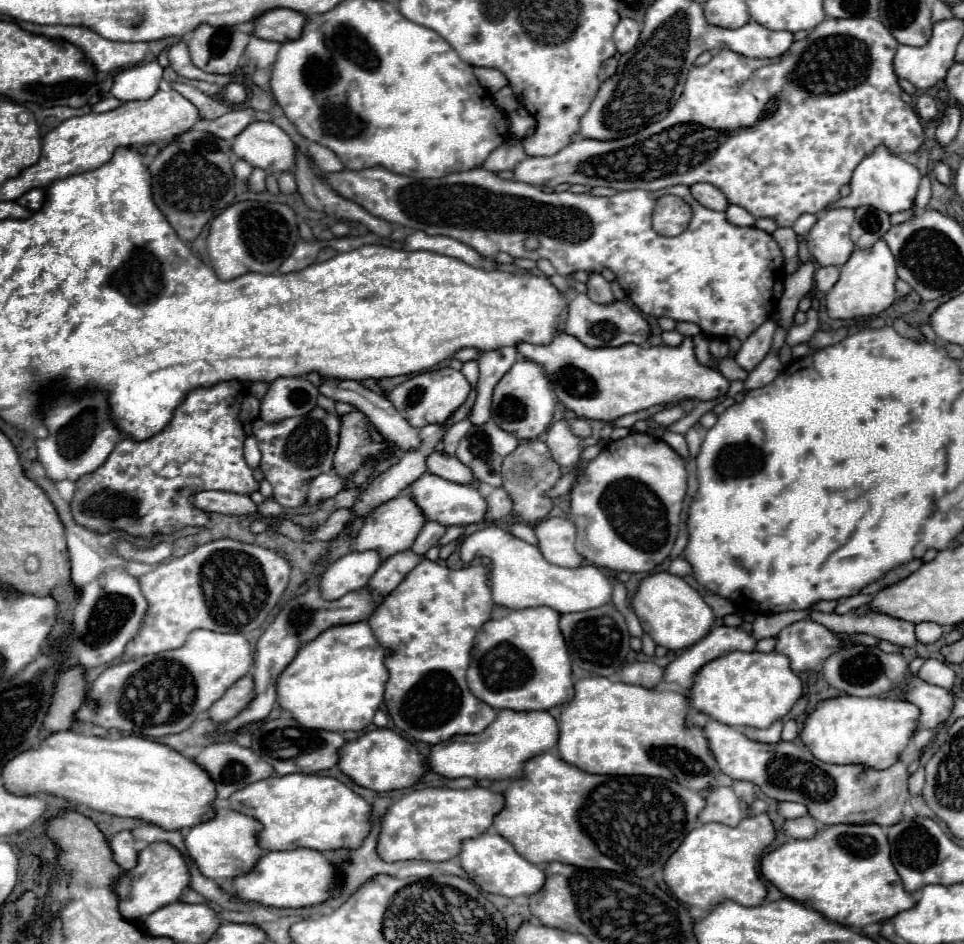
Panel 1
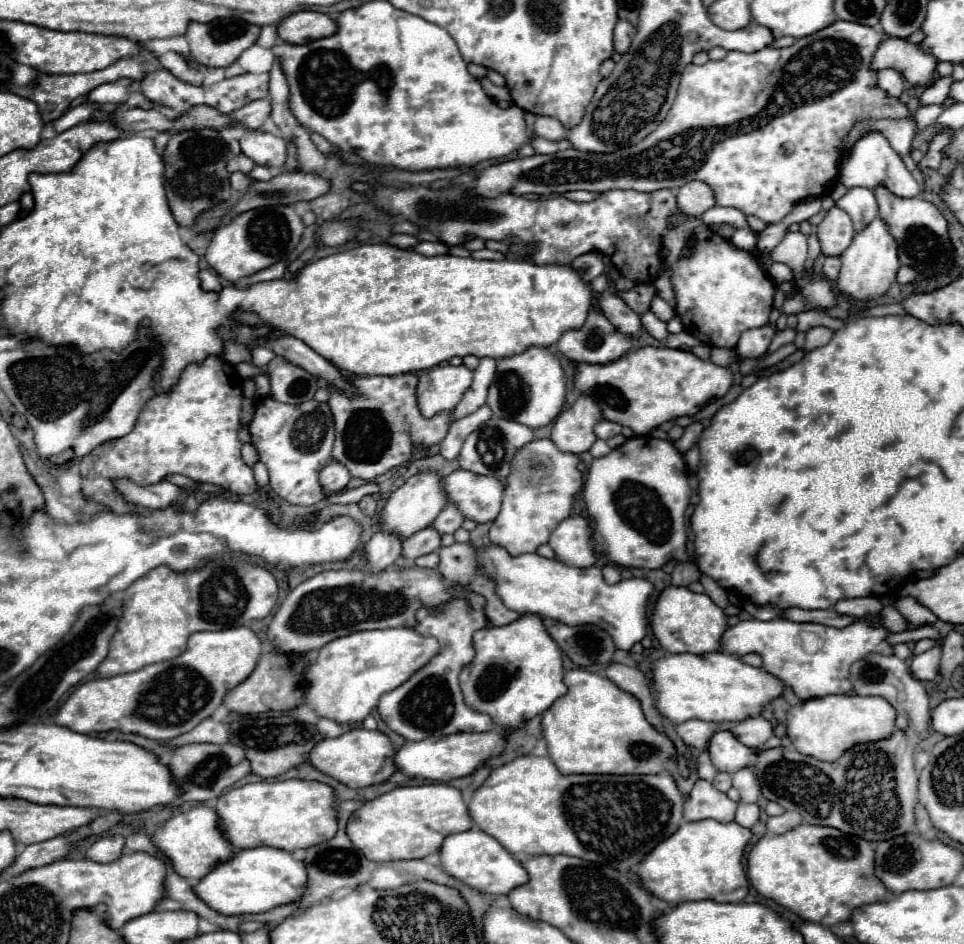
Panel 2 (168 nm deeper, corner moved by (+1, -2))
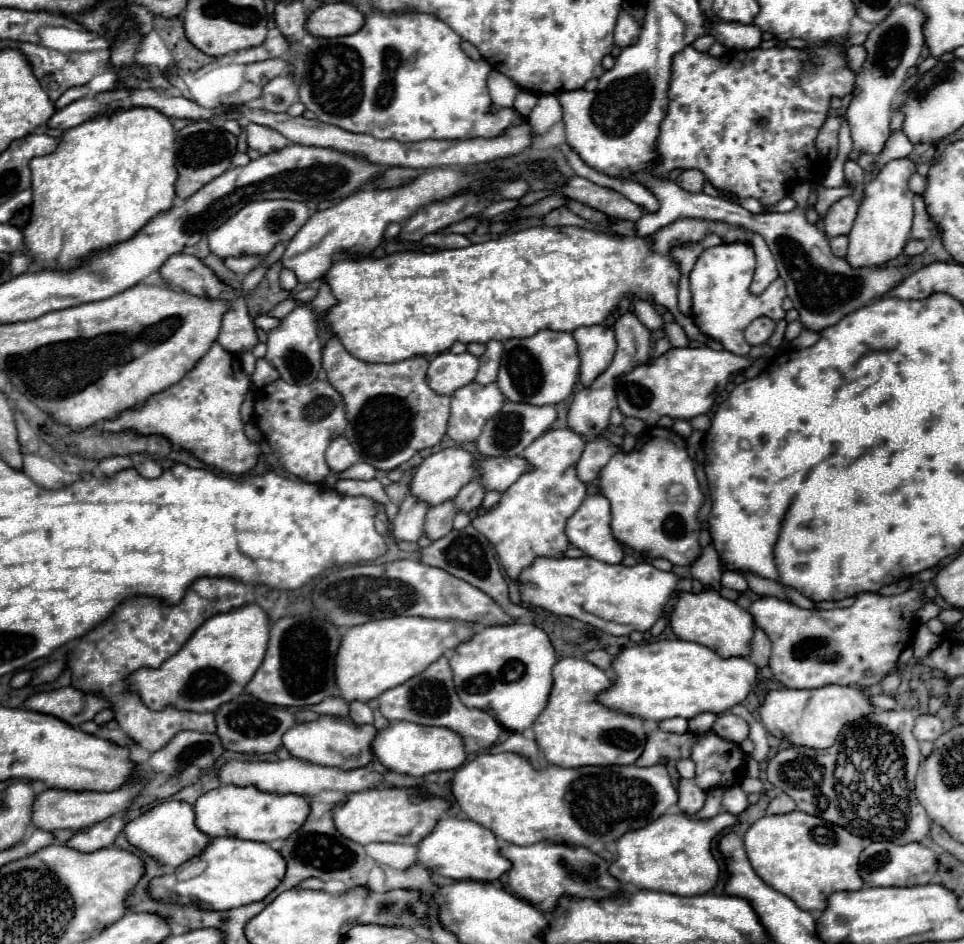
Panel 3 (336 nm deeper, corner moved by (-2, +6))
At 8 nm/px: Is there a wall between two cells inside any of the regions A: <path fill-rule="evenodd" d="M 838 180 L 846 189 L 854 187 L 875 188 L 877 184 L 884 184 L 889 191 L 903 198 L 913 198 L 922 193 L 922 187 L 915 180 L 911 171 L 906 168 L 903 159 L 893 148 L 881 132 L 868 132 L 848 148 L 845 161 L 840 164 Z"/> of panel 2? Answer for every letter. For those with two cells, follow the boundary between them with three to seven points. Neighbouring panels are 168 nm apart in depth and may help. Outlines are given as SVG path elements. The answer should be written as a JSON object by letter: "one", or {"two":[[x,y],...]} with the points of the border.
{"A":"one"}

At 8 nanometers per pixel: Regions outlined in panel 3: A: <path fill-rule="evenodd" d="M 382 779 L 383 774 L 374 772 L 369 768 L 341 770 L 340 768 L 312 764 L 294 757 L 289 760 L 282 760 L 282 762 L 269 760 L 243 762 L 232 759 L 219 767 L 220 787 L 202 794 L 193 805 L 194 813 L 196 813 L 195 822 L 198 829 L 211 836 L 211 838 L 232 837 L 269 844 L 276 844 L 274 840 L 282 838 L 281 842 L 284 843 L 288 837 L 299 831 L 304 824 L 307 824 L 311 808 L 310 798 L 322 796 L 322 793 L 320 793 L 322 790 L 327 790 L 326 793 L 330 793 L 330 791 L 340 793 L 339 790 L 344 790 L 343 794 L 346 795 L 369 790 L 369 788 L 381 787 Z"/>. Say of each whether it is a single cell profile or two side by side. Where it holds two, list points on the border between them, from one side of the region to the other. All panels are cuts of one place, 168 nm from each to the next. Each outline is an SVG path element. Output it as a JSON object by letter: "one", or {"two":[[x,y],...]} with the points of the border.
{"A":{"two":[[221,785],[223,783],[252,784],[264,791],[300,793],[309,798]]}}

